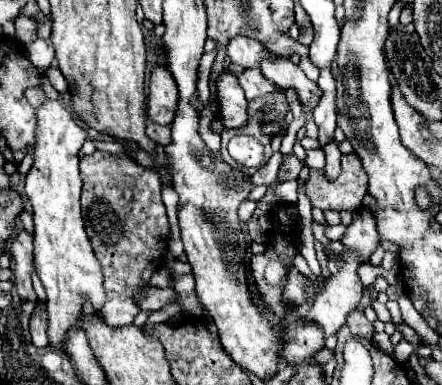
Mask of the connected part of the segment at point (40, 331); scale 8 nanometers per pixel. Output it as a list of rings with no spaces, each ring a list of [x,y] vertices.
[[[37,303],[31,321],[29,321],[29,331],[35,347],[47,347],[47,311],[45,303]]]

